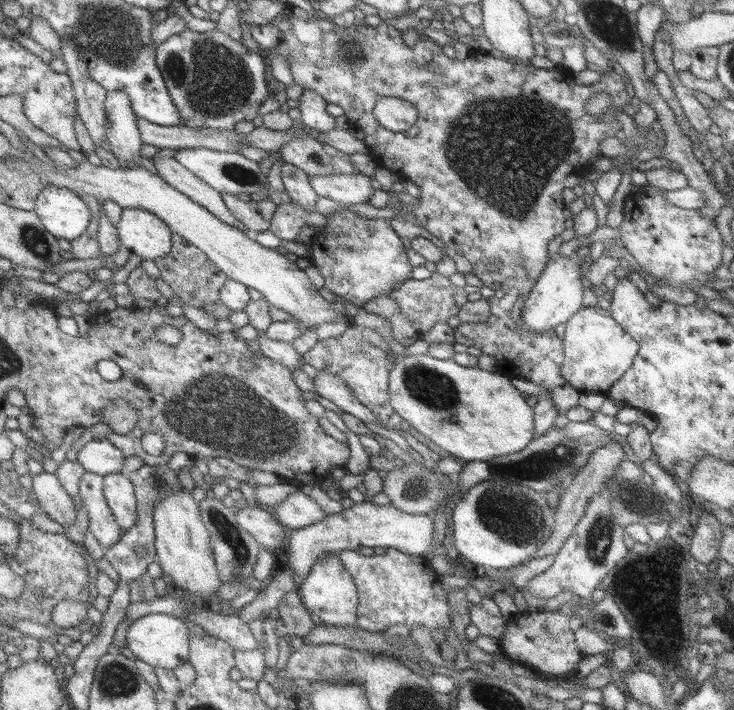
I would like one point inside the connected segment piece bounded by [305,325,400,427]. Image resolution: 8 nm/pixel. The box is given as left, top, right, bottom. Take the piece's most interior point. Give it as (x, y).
(361, 356)

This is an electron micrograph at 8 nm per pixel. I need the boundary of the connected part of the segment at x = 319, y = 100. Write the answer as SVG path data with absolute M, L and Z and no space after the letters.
M305 88L300 98L302 126L316 132L332 132L336 128L336 117L329 111L329 100L314 89Z

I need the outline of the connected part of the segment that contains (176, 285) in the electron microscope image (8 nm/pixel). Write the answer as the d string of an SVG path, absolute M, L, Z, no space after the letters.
M175 234L175 248L167 258L156 260L161 270L161 277L168 283L173 292L179 296L184 303L191 304L199 309L211 313L218 319L226 320L234 314L224 301L221 292L227 286L230 277L222 272L222 269L196 245L190 244L186 238Z

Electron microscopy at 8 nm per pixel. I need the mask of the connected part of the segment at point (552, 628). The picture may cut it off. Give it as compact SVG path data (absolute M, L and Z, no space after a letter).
M568 603L552 612L521 612L518 616L518 628L516 622L503 626L502 634L498 637L500 650L512 662L528 665L539 674L552 674L558 677L571 673L575 675L573 670L582 660L583 654L576 644L575 631L570 628L572 615L573 606Z

